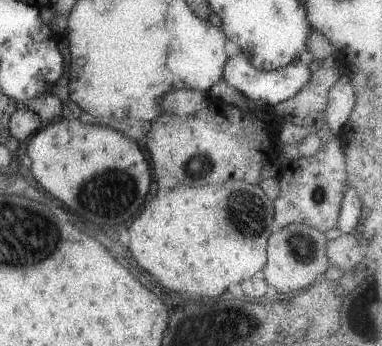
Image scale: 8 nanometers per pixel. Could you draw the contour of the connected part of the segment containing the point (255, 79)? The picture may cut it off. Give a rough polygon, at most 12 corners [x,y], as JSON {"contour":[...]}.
{"contour":[[240,50],[223,66],[226,84],[269,111],[310,75],[298,57],[265,71]]}

